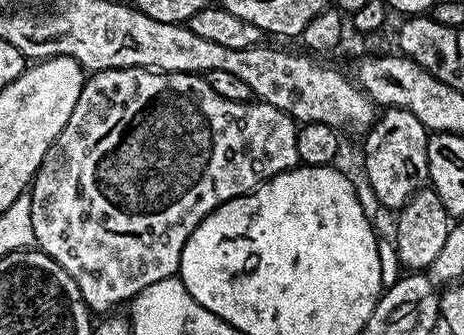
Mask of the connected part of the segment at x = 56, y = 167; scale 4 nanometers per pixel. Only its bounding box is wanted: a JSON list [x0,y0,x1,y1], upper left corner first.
[27,69,299,315]

